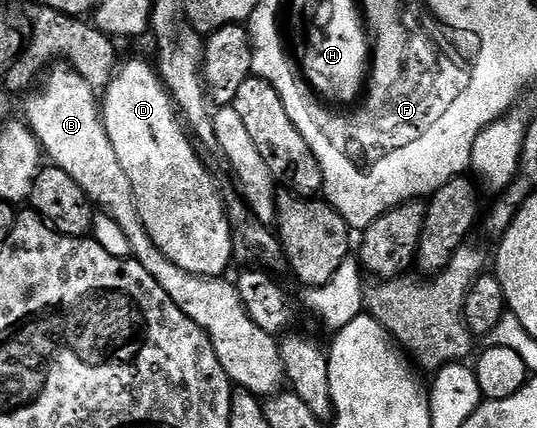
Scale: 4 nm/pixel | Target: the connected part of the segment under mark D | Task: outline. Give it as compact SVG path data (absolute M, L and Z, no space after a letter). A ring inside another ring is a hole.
M142 59L119 62L105 94L101 96L100 110L108 141L112 141L112 149L116 149L120 165L124 165L128 181L132 181L134 200L150 239L161 249L164 257L168 257L168 261L188 273L202 275L206 279L225 276L236 248L236 236L226 214L226 204L220 191L218 195L218 187L209 169L202 164L199 148L192 142L155 64L145 63Z

